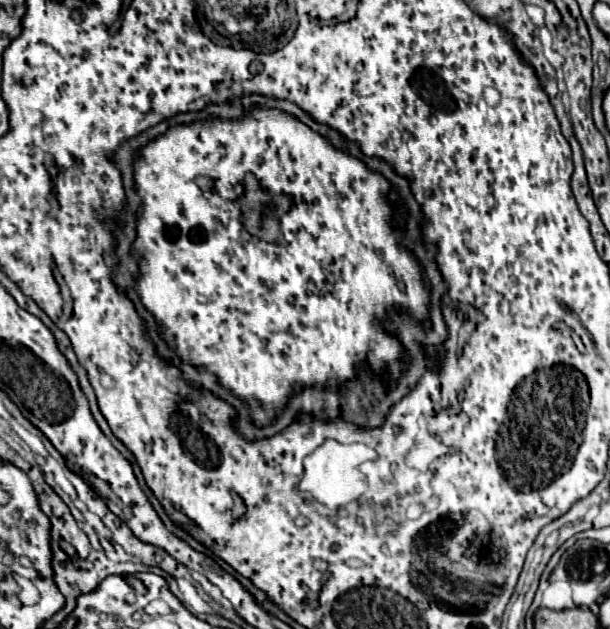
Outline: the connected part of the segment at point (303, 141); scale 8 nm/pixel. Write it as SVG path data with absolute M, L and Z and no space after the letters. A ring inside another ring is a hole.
M256 108L250 110L242 120L220 120L214 118L210 122L192 122L168 128L166 134L158 136L158 140L152 140L148 146L142 148L142 156L134 162L134 180L138 186L138 192L144 200L142 216L138 224L138 238L132 246L132 252L138 256L140 264L140 278L138 278L138 296L142 304L154 314L162 328L162 338L172 344L182 358L182 362L188 362L192 366L206 366L212 374L220 378L220 384L228 390L232 390L238 398L242 398L252 412L252 418L256 424L266 426L274 420L274 416L281 414L290 394L290 388L294 384L330 384L338 386L340 380L354 378L354 364L360 360L368 360L372 370L380 376L386 376L386 366L390 368L390 376L396 380L402 374L402 344L380 330L380 320L384 318L388 308L404 306L414 318L424 320L428 318L428 288L422 282L420 266L414 262L414 258L400 246L400 232L392 230L390 218L394 210L384 200L384 194L390 190L390 184L380 176L370 172L358 158L344 154L336 150L324 136L310 130L306 124L298 122L296 118L288 116L280 110L268 110L268 108ZM254 174L260 188L266 190L270 196L290 196L292 206L278 218L278 234L274 240L266 242L262 238L256 238L246 232L244 228L244 216L242 208L238 204L238 198L244 196L242 180ZM194 178L210 178L212 188L202 190ZM324 282L332 286L332 292L322 294Z

